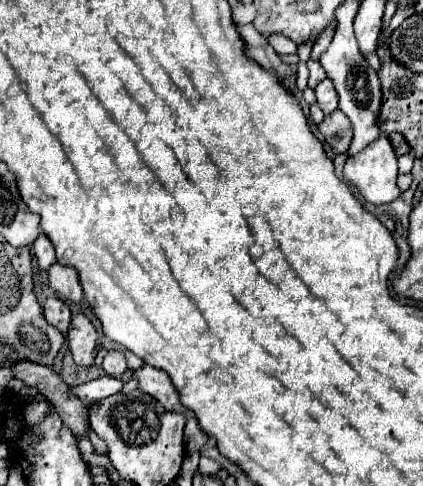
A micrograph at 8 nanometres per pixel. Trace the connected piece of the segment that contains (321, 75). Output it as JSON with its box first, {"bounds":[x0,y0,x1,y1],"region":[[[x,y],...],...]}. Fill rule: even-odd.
{"bounds":[308,61,326,89],"region":[[[308,61],[308,71],[310,71],[310,81],[308,81],[308,87],[314,89],[320,81],[326,79],[326,71],[322,69],[322,65],[318,61]]]}

